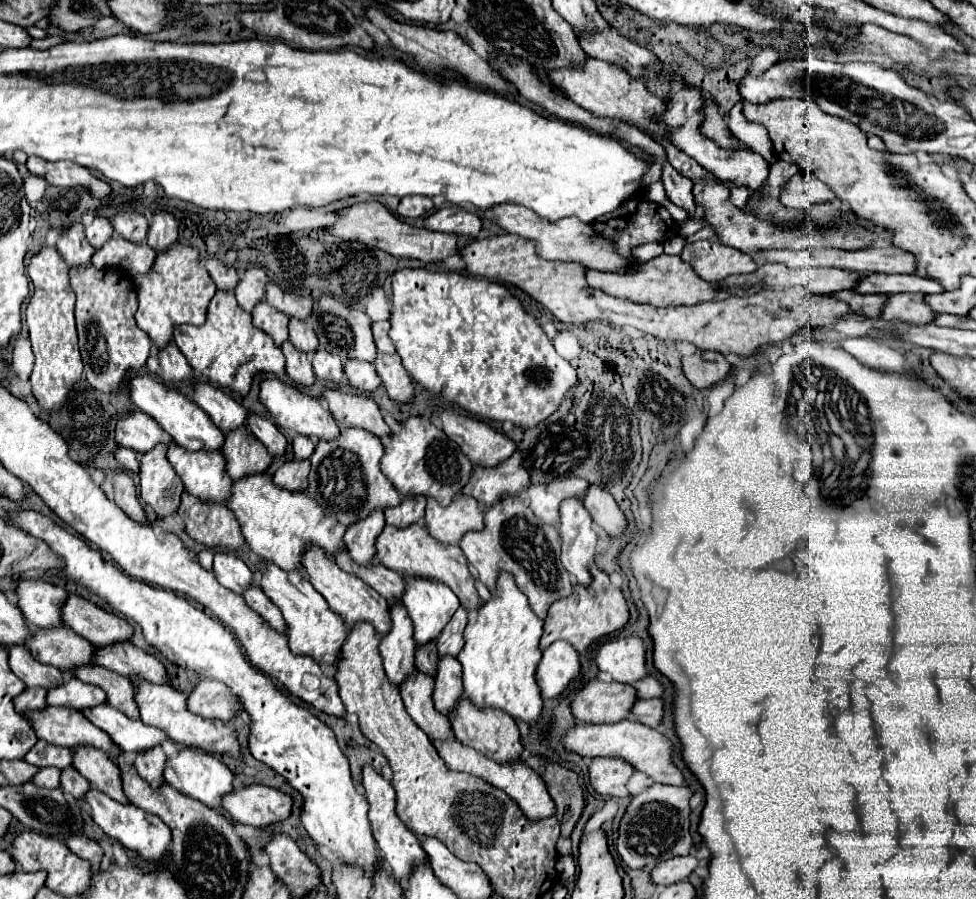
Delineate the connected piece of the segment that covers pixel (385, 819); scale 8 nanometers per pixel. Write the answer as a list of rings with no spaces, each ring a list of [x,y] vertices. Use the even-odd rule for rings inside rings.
[[[363,765],[361,771],[363,771],[363,789],[365,789],[365,795],[369,801],[369,821],[371,821],[373,837],[377,841],[377,847],[381,849],[383,859],[391,867],[393,877],[403,881],[409,877],[409,871],[413,869],[413,865],[427,863],[425,851],[421,849],[421,843],[413,835],[413,831],[409,831],[405,827],[405,823],[397,817],[397,813],[395,813],[395,791],[393,791],[391,783],[383,775],[379,775],[371,765]]]

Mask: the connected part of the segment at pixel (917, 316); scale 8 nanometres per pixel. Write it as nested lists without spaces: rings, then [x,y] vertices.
[[[897,293],[889,297],[883,319],[901,319],[907,323],[931,323],[935,319],[935,311],[925,303],[925,295],[917,293]]]

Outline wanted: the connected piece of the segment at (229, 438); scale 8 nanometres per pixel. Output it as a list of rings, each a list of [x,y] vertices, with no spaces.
[[[247,427],[227,431],[221,453],[227,461],[227,471],[233,481],[249,473],[267,471],[271,463],[271,455],[267,447]]]

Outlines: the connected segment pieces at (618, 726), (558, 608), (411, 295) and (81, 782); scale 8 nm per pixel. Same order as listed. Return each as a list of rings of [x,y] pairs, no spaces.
[[[623,719],[611,725],[593,725],[593,723],[575,723],[563,737],[561,745],[569,753],[577,753],[581,757],[617,757],[627,761],[635,771],[645,773],[655,783],[663,785],[683,785],[683,775],[677,771],[673,763],[673,743],[665,739],[659,731],[645,727],[643,723],[633,723],[633,719]]]
[[[589,567],[589,573],[591,573],[591,583],[587,587],[577,583],[569,597],[559,599],[549,607],[549,613],[545,619],[545,633],[539,645],[541,649],[545,649],[557,639],[563,639],[571,643],[577,653],[583,653],[593,641],[621,629],[629,621],[629,609],[627,609],[627,601],[621,589],[613,587],[607,573],[603,573],[601,569]]]
[[[405,267],[399,269],[393,275],[393,299],[391,299],[393,307],[391,307],[391,329],[389,329],[389,337],[403,361],[403,367],[407,369],[409,375],[413,375],[413,379],[425,387],[427,391],[431,391],[433,395],[439,395],[441,399],[457,405],[459,409],[463,409],[465,413],[479,417],[479,419],[495,419],[495,421],[511,421],[517,427],[535,427],[537,423],[541,423],[543,419],[547,419],[561,403],[565,391],[569,391],[569,387],[573,387],[577,383],[577,375],[575,369],[555,351],[553,343],[547,339],[547,335],[543,333],[541,325],[535,321],[533,315],[529,315],[521,301],[501,283],[495,281],[487,281],[487,279],[477,279],[477,277],[469,277],[469,275],[461,275],[457,271],[429,271],[429,269],[413,269],[413,267]]]
[[[65,767],[61,771],[61,787],[75,799],[81,799],[81,791],[89,791],[89,781],[85,781],[85,777],[81,777],[73,767]]]

